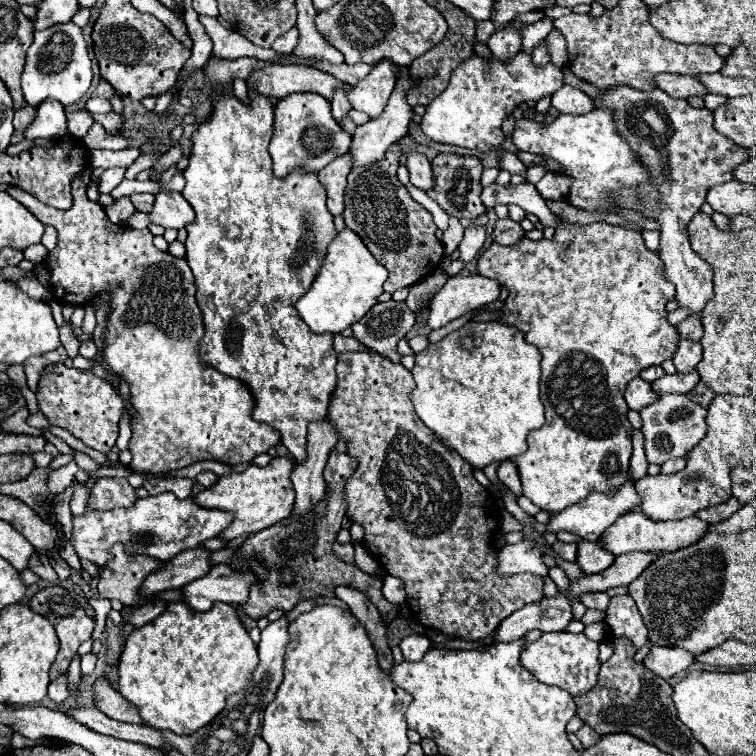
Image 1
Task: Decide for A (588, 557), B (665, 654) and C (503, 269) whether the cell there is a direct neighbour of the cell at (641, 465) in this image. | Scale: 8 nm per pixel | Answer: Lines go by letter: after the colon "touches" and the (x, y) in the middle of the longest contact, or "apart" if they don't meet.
A: apart
B: apart
C: touches (631, 453)

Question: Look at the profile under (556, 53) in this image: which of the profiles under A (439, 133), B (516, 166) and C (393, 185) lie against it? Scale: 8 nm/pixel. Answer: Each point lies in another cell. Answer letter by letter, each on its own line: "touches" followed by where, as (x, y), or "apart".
A: touches (554, 66)
B: apart
C: apart

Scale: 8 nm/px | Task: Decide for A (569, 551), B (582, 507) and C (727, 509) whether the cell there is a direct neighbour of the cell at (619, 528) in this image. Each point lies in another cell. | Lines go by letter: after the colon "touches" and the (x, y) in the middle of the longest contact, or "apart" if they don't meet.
A: apart
B: touches (615, 521)
C: touches (702, 519)

